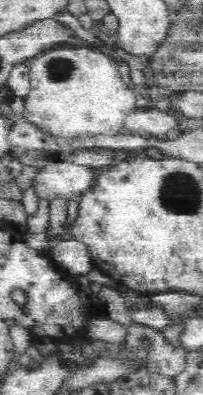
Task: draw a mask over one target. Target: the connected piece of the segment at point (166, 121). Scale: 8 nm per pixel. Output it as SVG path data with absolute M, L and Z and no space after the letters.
M159 108L148 111L134 110L125 116L122 130L126 133L142 131L157 138L164 137L168 130L178 125L176 118L168 112L167 110L161 111Z

